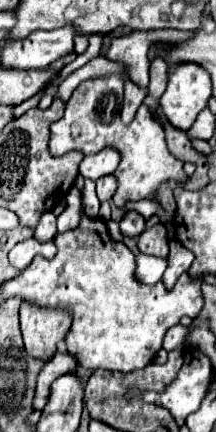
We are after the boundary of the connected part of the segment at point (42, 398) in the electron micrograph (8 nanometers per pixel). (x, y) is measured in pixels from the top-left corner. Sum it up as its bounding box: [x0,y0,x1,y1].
[33,352,79,410]

